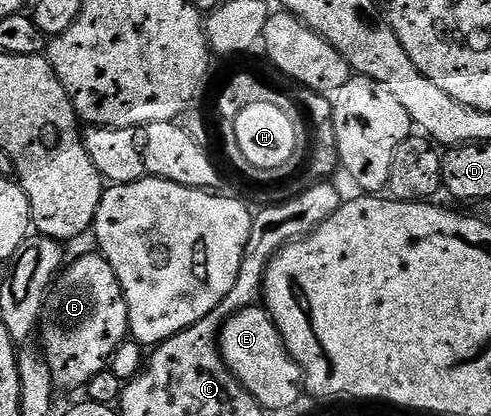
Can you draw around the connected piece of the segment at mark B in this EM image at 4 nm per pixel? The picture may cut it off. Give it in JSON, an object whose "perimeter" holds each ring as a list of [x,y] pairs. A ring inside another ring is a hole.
{"perimeter":[[[97,252],[91,254],[82,254],[74,263],[67,265],[62,273],[58,275],[51,291],[44,311],[44,317],[40,323],[40,338],[42,334],[42,346],[40,345],[40,353],[45,358],[48,368],[52,372],[52,380],[55,387],[59,391],[62,390],[78,390],[81,391],[92,380],[92,376],[96,376],[101,370],[107,369],[110,365],[110,358],[116,352],[116,348],[120,348],[120,344],[127,341],[130,332],[130,325],[128,324],[128,304],[124,292],[120,288],[120,280],[116,280],[116,272],[112,272],[112,264],[108,264],[108,260],[103,258]]]}

